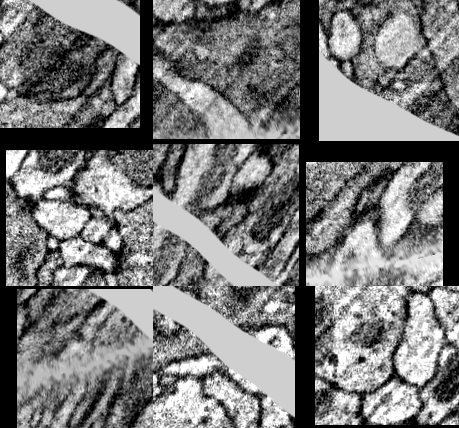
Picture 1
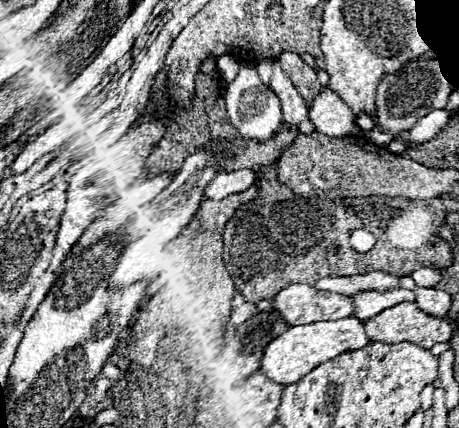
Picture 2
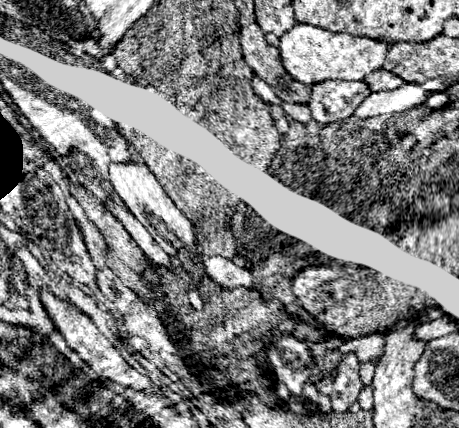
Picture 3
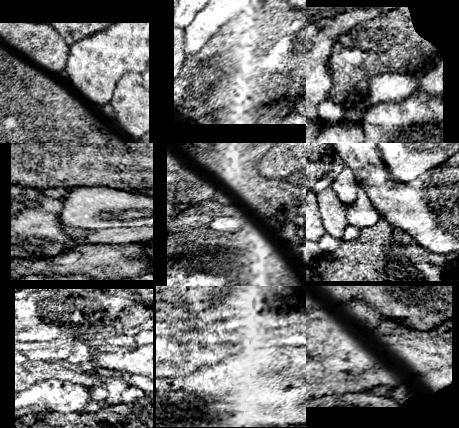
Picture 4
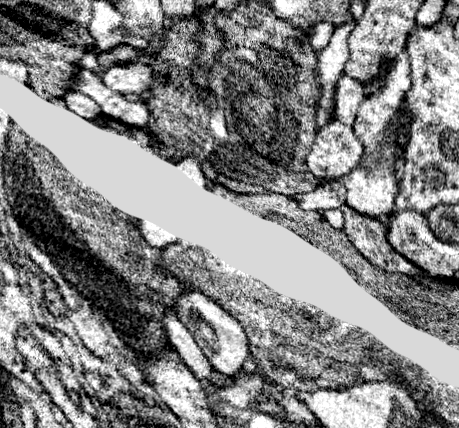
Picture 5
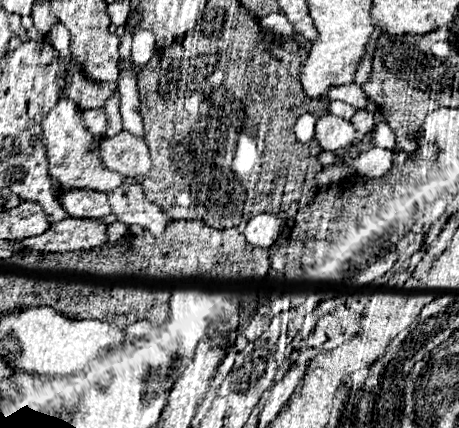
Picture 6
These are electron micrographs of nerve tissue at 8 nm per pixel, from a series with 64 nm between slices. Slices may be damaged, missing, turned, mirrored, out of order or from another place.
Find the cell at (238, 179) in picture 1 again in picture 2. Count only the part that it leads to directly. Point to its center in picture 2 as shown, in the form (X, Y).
(226, 67)

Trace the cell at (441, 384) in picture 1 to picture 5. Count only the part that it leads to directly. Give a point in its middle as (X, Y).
(370, 238)

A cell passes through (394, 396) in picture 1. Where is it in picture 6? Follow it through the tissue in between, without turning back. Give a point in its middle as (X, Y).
(24, 221)

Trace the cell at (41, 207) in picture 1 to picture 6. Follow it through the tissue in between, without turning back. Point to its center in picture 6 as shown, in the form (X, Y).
(332, 133)

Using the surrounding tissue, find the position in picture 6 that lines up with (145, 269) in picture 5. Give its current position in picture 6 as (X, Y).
(273, 270)

